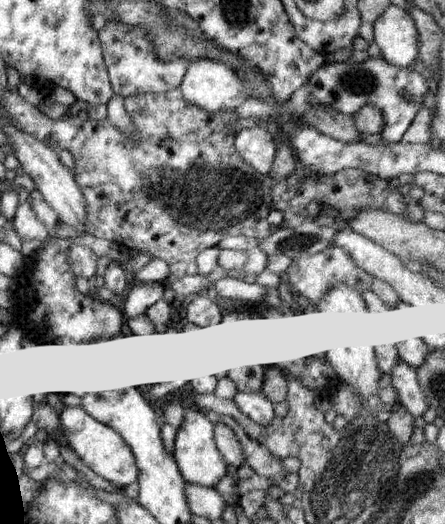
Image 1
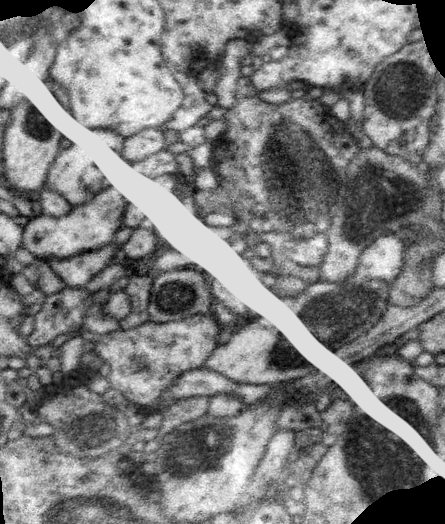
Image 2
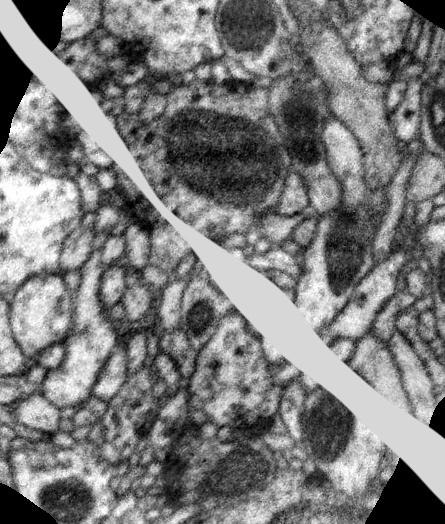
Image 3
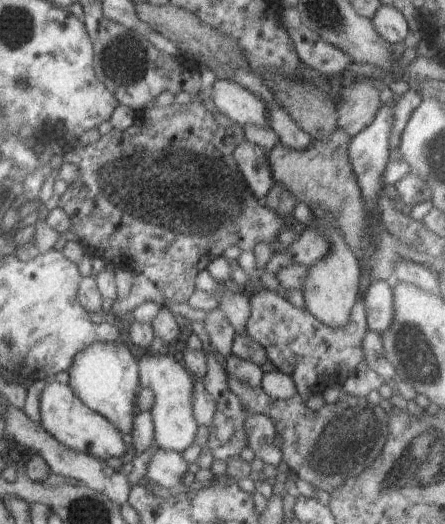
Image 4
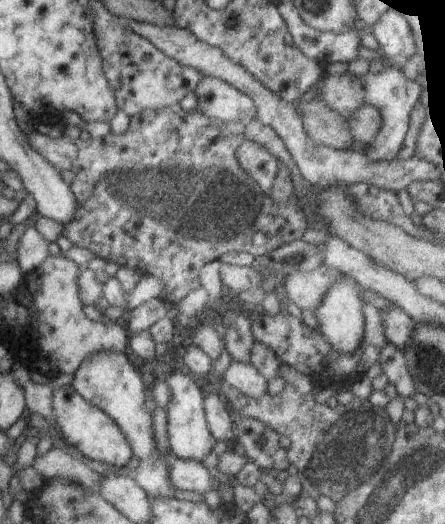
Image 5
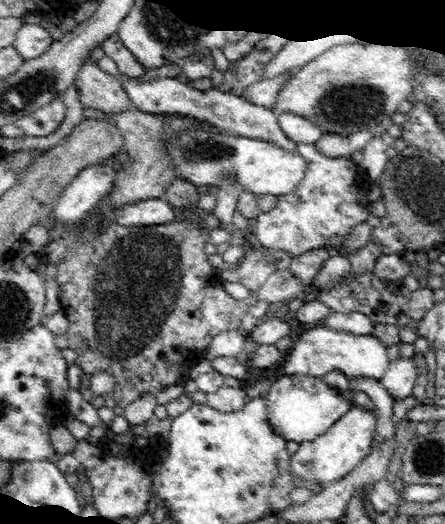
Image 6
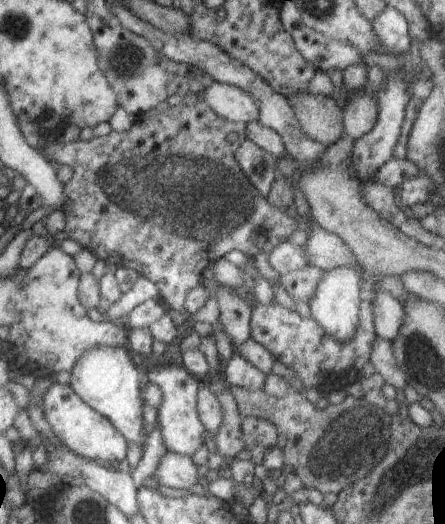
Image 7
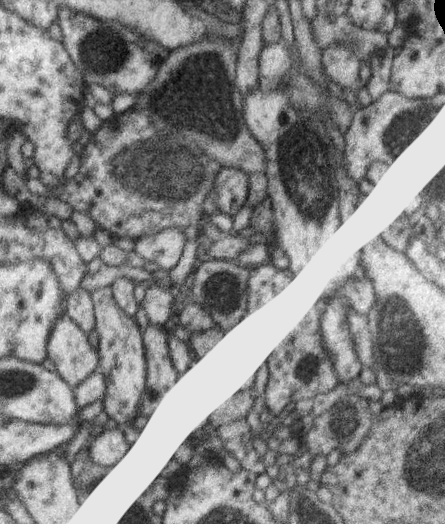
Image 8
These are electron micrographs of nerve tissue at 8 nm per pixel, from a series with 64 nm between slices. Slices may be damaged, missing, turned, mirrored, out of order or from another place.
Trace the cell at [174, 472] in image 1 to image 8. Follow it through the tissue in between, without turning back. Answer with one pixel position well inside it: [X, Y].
[74, 358]

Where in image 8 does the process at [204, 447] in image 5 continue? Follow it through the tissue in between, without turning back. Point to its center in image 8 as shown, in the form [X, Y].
[123, 358]

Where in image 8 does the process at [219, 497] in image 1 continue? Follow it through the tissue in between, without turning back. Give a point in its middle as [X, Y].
[111, 447]

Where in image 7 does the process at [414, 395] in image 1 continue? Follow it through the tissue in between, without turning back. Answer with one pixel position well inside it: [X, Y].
[382, 358]

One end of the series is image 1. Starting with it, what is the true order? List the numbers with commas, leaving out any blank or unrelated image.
1, 5, 7, 4, 6, 3, 2, 8

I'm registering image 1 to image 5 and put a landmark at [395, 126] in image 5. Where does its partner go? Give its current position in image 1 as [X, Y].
[393, 118]

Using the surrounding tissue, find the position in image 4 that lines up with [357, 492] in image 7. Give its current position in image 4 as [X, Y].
[357, 492]

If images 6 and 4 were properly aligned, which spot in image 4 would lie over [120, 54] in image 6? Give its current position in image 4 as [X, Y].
[398, 110]

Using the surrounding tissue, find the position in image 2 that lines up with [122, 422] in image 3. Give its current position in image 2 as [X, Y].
[56, 315]

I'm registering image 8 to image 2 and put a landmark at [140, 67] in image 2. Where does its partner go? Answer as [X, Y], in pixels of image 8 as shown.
[5, 285]

